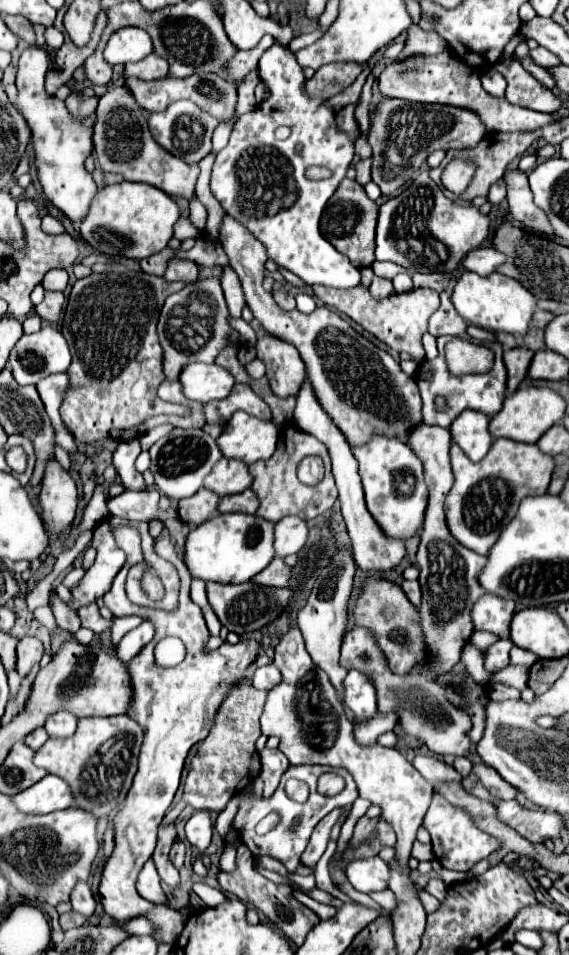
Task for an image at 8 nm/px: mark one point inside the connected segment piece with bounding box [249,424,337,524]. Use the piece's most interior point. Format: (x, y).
(280, 494)

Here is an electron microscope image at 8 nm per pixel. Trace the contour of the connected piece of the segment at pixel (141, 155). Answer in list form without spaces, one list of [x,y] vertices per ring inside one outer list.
[[[121,86],[109,88],[99,98],[97,124],[95,124],[95,136],[93,136],[99,166],[103,168],[103,172],[123,174],[123,178],[129,182],[145,182],[167,192],[169,196],[191,200],[195,196],[199,166],[185,164],[177,160],[173,154],[169,154],[167,150],[163,150],[161,146],[155,146],[155,140],[151,138],[151,132],[147,126],[147,118],[143,116],[145,116],[143,108]]]

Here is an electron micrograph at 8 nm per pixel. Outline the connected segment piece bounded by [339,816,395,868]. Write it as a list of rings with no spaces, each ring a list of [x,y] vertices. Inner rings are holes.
[[[363,816],[363,818],[359,818],[347,848],[341,852],[339,866],[345,868],[345,864],[351,860],[377,856],[379,850],[385,846],[395,846],[393,828],[387,822],[383,822],[381,818]]]

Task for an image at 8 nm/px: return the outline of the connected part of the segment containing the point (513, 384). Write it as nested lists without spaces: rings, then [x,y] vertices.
[[[525,346],[505,350],[503,360],[505,360],[505,366],[507,366],[507,374],[509,374],[509,378],[507,378],[507,394],[513,394],[517,390],[517,386],[521,384],[521,380],[527,376],[533,354],[535,352],[525,348]]]

